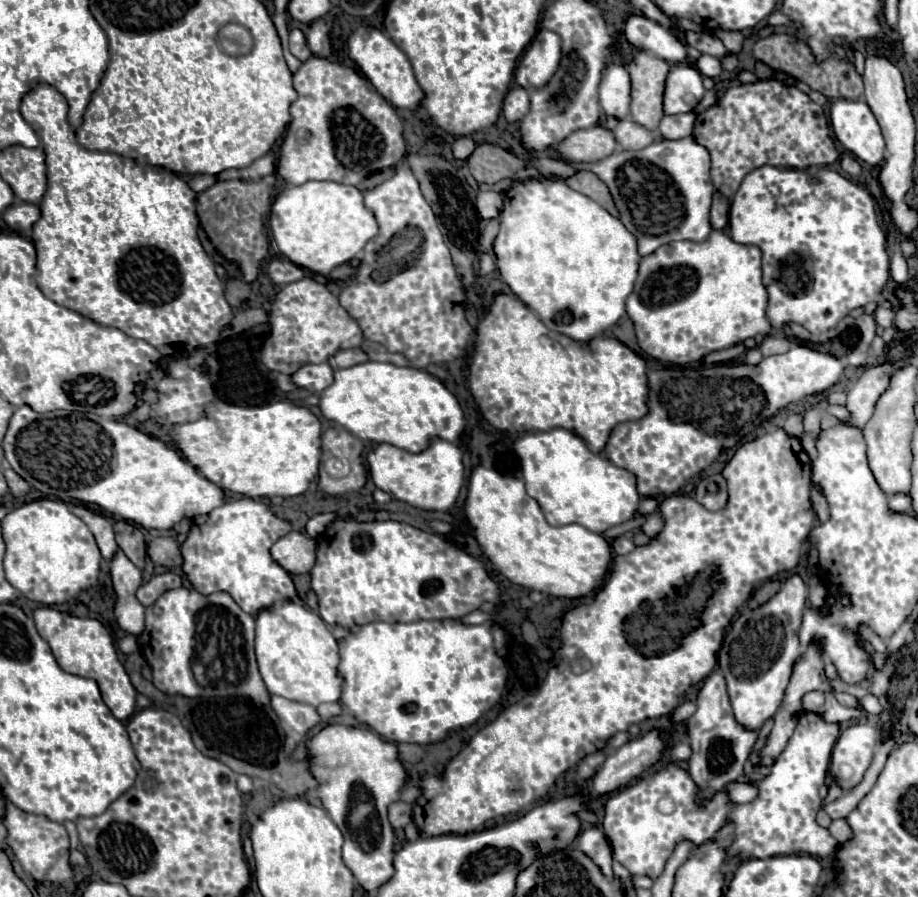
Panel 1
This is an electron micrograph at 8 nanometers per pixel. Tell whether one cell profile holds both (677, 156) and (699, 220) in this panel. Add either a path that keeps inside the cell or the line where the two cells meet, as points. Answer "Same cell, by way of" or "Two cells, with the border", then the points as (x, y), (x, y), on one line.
Same cell, by way of (690, 187)

